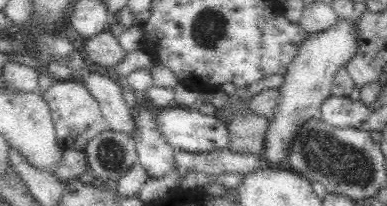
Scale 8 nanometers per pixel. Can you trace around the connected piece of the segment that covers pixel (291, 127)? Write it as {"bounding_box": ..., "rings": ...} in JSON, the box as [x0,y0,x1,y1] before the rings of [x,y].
{"bounding_box":[261,19,357,167],"rings":[[[338,19],[334,27],[318,33],[310,33],[298,49],[296,57],[290,62],[284,81],[279,87],[280,96],[274,108],[272,119],[264,134],[264,149],[261,158],[269,167],[287,167],[285,165],[288,149],[298,135],[298,129],[310,119],[320,118],[322,103],[332,96],[331,83],[336,72],[352,59],[357,48],[355,20]]]}

